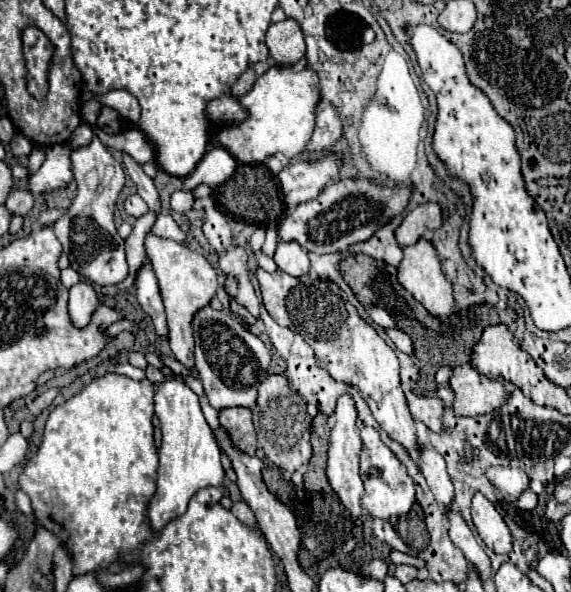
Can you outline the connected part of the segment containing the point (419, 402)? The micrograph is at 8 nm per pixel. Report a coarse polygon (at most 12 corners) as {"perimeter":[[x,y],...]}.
{"perimeter":[[406,393],[410,413],[436,433],[442,423],[442,399]]}

